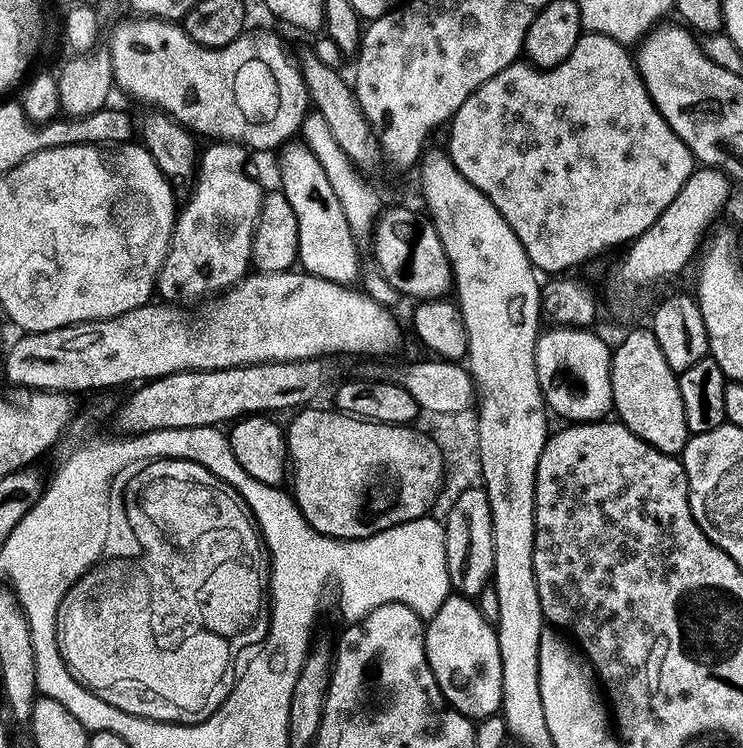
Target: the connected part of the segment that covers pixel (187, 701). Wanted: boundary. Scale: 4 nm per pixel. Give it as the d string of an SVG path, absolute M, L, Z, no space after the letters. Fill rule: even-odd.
M156 459L151 464L144 465L128 482L126 491L123 493L124 509L127 512L130 526L133 527L134 534L137 535L142 555L138 562L132 564L134 565L132 569L128 569L129 565L124 562L104 562L81 576L79 580L75 580L70 586L70 590L64 595L56 611L56 641L60 657L64 659L68 672L87 692L126 714L141 716L162 724L200 724L206 718L213 716L232 692L232 687L238 679L238 672L231 668L231 664L236 660L236 655L243 648L249 647L248 649L251 649L253 646L259 645L268 634L270 615L270 557L268 549L259 528L256 526L256 521L252 519L252 514L248 511L246 502L237 494L236 489L226 482L222 482L214 474L210 474L210 470L206 470L206 466L198 466L198 462ZM220 572L224 574L224 590L218 584ZM204 584L208 588L214 588L214 592L220 592L220 594L224 592L222 598L208 598L206 600L206 606L224 606L224 626L216 626L216 622L220 622L218 618L214 618L214 624L210 620L210 626L208 626L208 622L204 618L202 602L200 602L200 592L202 592Z

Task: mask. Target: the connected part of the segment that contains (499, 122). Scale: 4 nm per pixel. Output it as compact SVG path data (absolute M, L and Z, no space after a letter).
M593 32L581 35L570 58L566 58L566 62L558 66L536 68L527 62L517 62L506 66L506 70L498 70L494 78L482 82L482 86L478 86L478 90L474 90L474 94L470 94L466 102L462 102L462 106L452 116L448 130L447 159L461 172L466 181L477 187L497 207L499 214L510 224L510 229L514 230L514 234L522 242L530 262L541 273L567 273L572 270L568 268L576 268L579 264L586 263L591 256L602 255L607 248L619 249L638 239L644 231L653 226L670 202L674 201L694 169L692 151L688 149L686 142L682 142L682 138L678 138L678 134L674 134L674 130L670 130L666 118L662 118L662 114L654 106L636 68L633 53L614 38Z

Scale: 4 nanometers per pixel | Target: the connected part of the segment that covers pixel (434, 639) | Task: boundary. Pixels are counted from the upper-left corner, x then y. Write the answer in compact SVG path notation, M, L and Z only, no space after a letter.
M449 595L425 625L427 662L445 700L471 720L495 715L501 704L501 651L495 627L481 616L469 598Z

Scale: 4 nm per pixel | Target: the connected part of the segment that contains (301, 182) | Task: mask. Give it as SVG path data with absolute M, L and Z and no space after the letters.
M317 164L284 166L280 170L280 184L280 190L296 216L299 236L298 260L301 267L307 273L329 281L345 285L355 283L360 250L324 170Z

